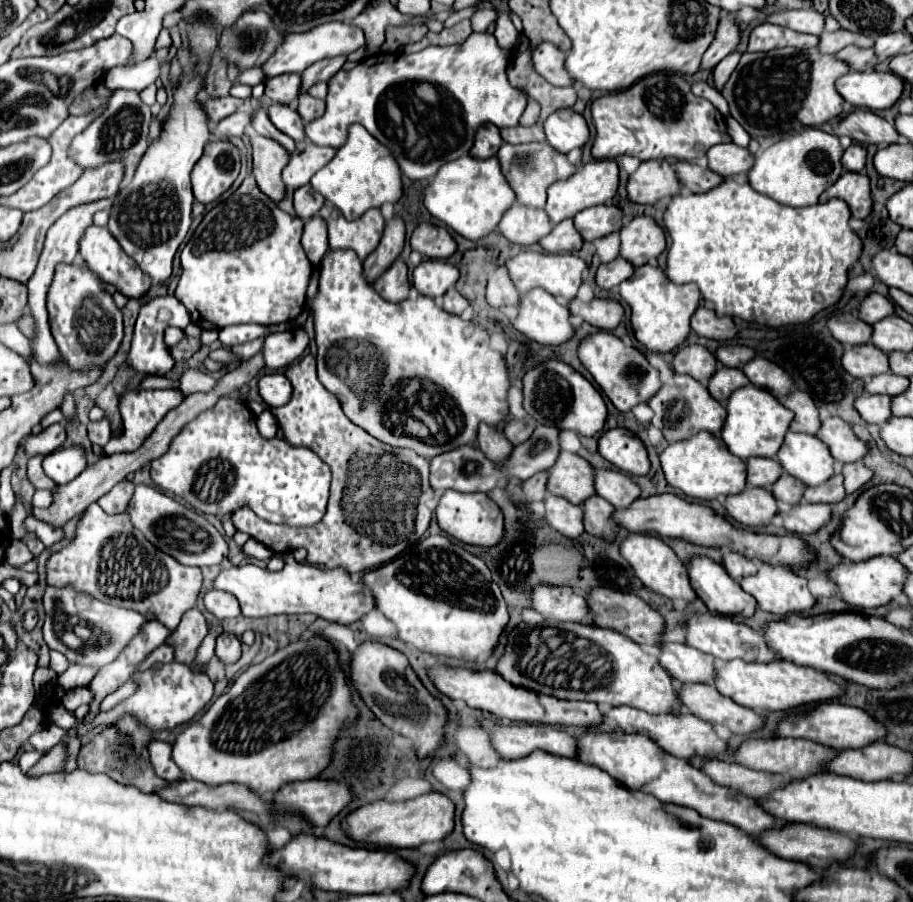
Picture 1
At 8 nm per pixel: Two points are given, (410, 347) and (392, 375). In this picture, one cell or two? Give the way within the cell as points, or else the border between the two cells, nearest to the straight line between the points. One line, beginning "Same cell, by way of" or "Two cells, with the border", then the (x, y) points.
Same cell, by way of (392, 374)

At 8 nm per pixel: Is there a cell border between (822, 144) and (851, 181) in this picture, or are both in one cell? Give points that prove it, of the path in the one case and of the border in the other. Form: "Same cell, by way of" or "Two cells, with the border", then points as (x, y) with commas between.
Two cells, with the border (819, 201), (822, 192), (838, 180), (843, 170)

